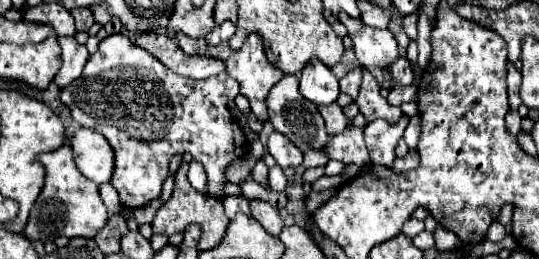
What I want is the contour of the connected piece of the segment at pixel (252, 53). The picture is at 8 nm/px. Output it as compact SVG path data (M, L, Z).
M251 33L251 35L245 39L245 43L243 43L243 47L241 47L239 51L233 51L227 43L221 43L221 45L217 45L217 47L203 45L199 53L201 53L201 55L209 55L209 57L217 57L217 59L221 59L221 61L225 63L227 73L241 83L241 95L245 95L245 97L249 99L251 111L255 113L255 117L265 121L265 119L267 119L267 103L265 103L265 99L267 99L271 87L283 77L283 73L267 61L265 51L263 51L263 41L261 41L261 37L259 37L257 33Z

